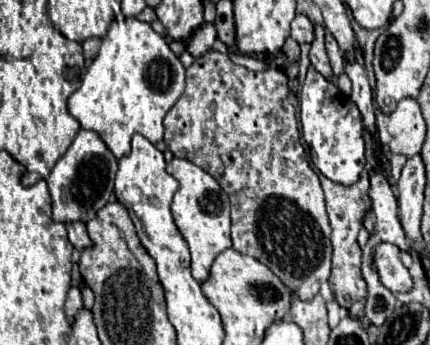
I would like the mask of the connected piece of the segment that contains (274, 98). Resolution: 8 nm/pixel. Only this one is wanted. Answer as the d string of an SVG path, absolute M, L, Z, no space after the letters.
M209 50L195 58L187 68L187 86L183 96L165 116L163 142L177 158L187 158L209 172L231 198L231 238L233 248L253 256L271 268L279 280L301 300L311 300L321 282L331 274L331 226L325 212L325 200L319 176L307 160L301 144L295 106L289 96L287 76L280 68L251 72L231 62L229 56Z

